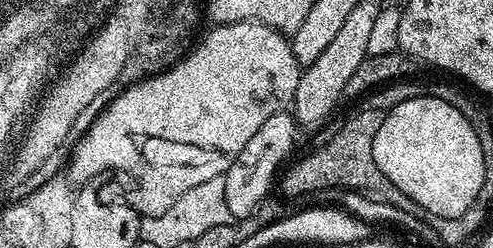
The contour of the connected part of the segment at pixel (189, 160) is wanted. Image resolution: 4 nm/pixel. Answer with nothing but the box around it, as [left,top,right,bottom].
[67,21,303,217]

